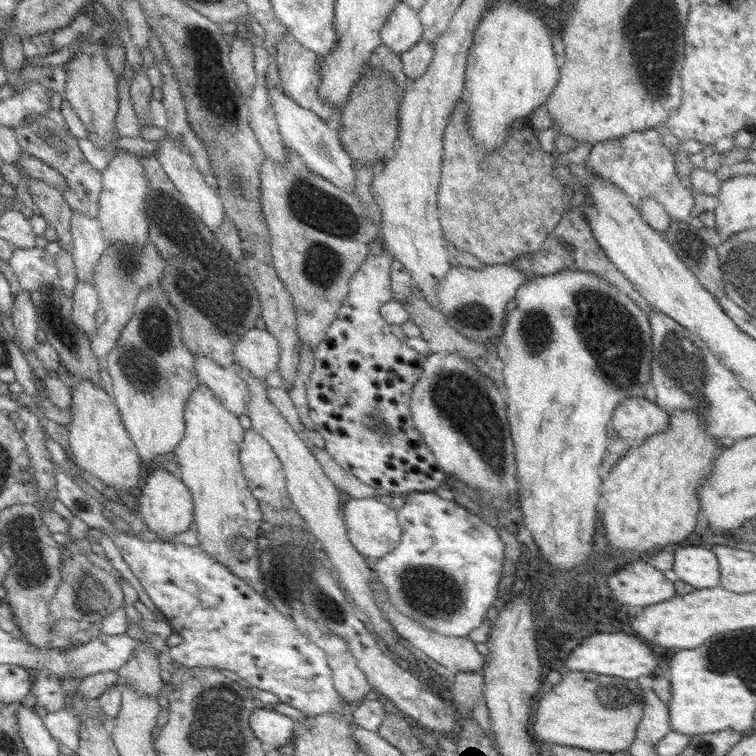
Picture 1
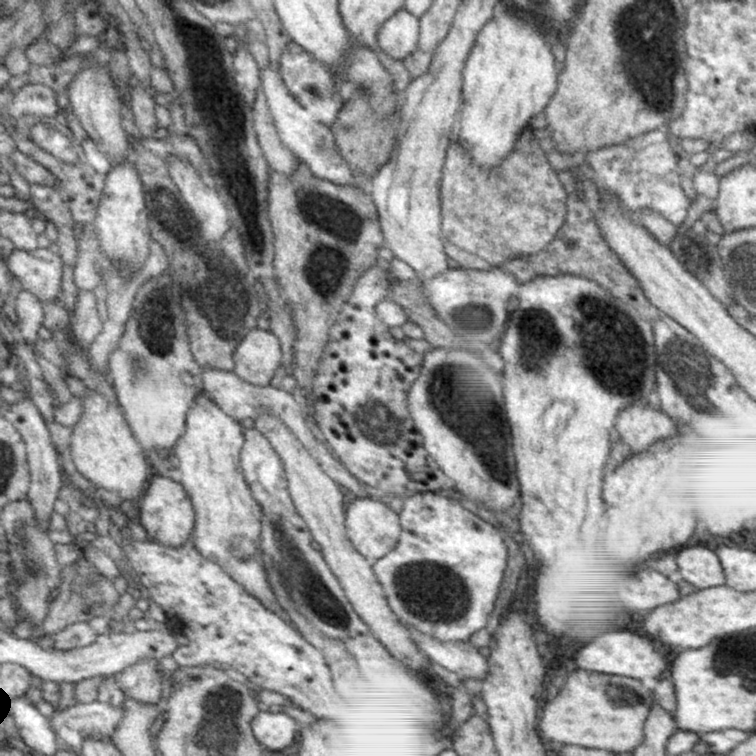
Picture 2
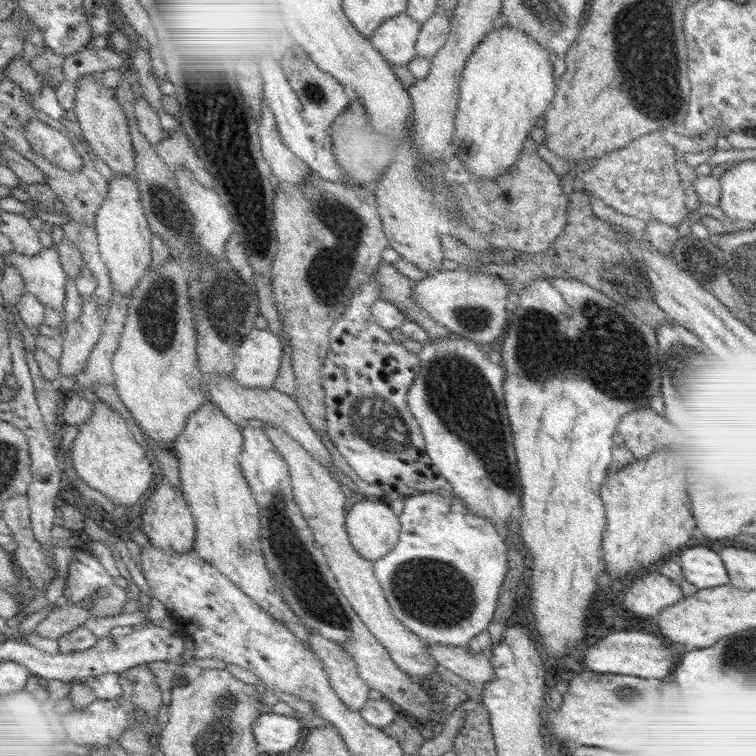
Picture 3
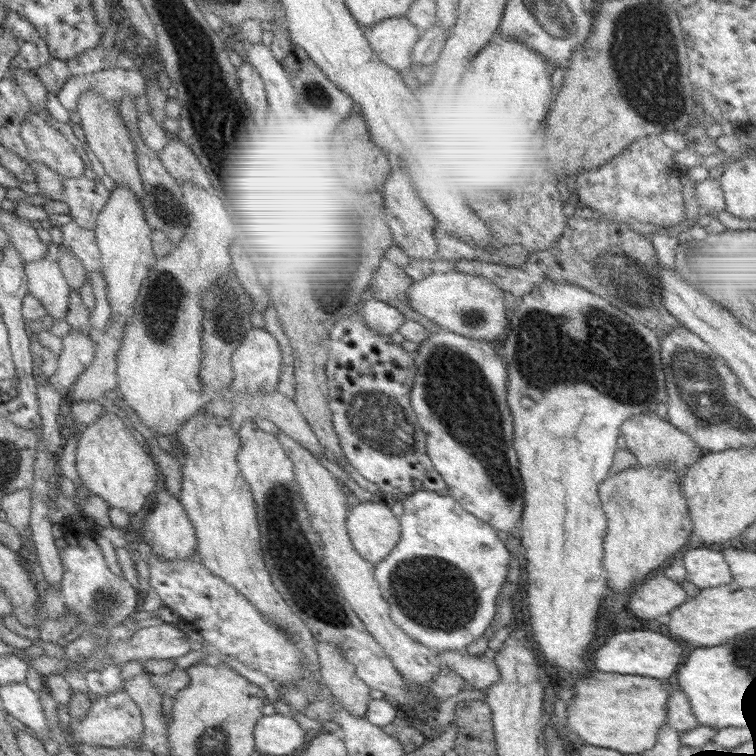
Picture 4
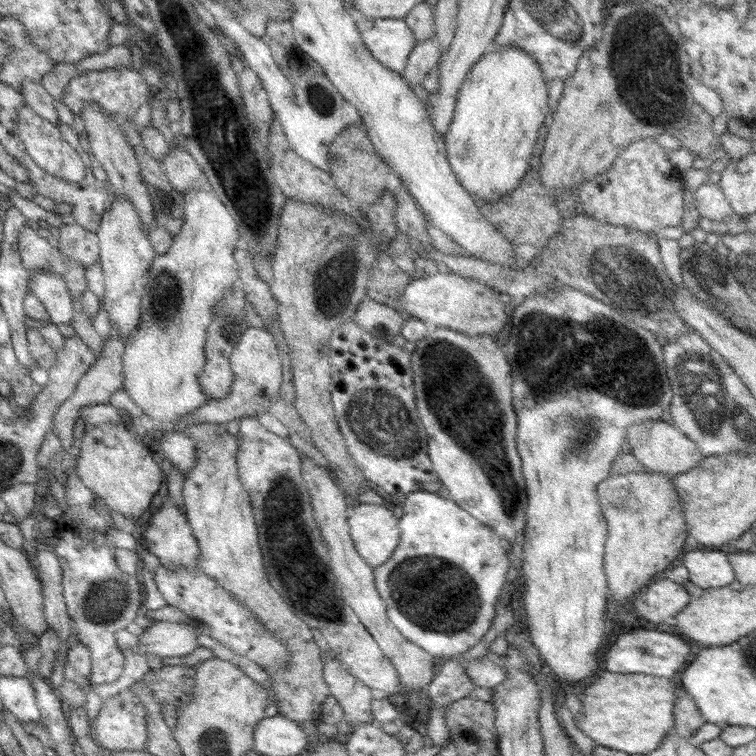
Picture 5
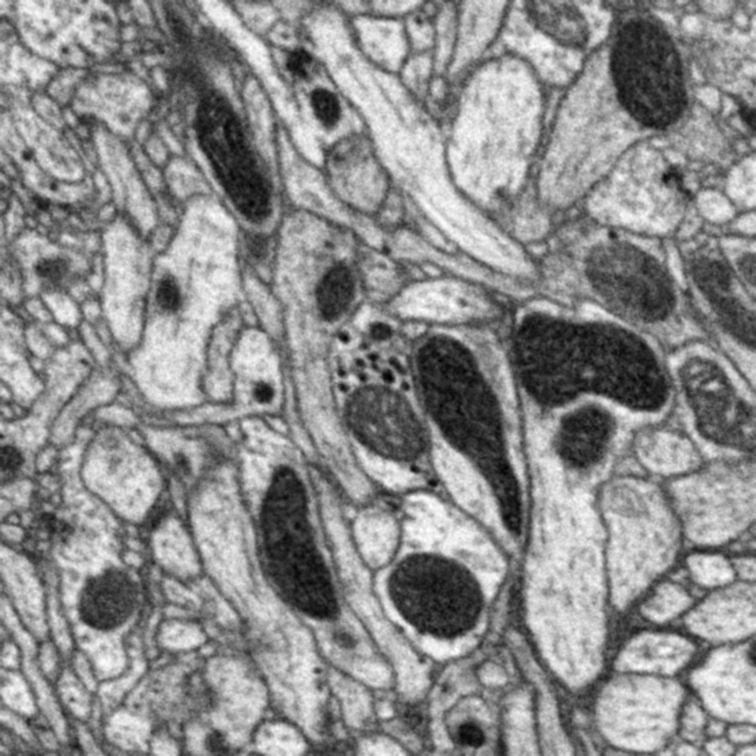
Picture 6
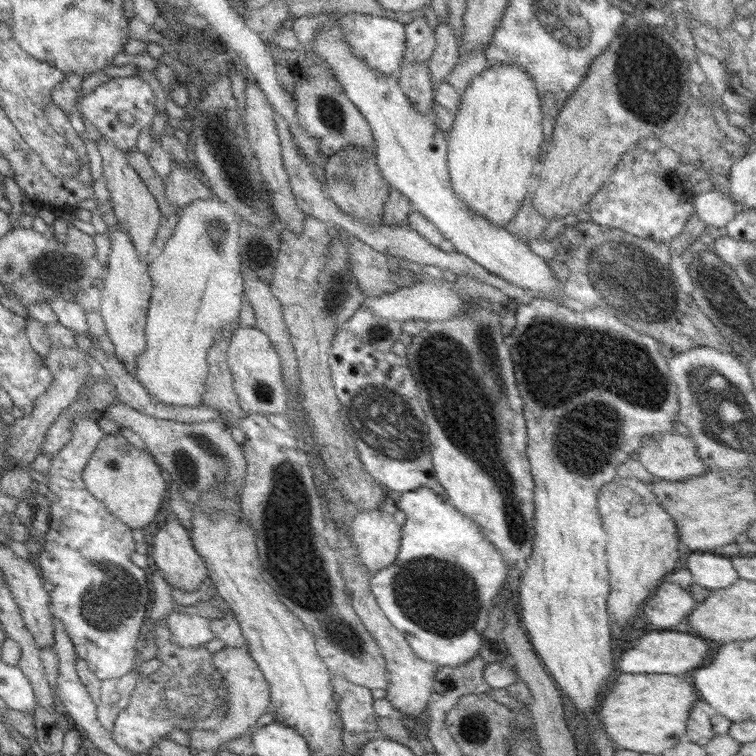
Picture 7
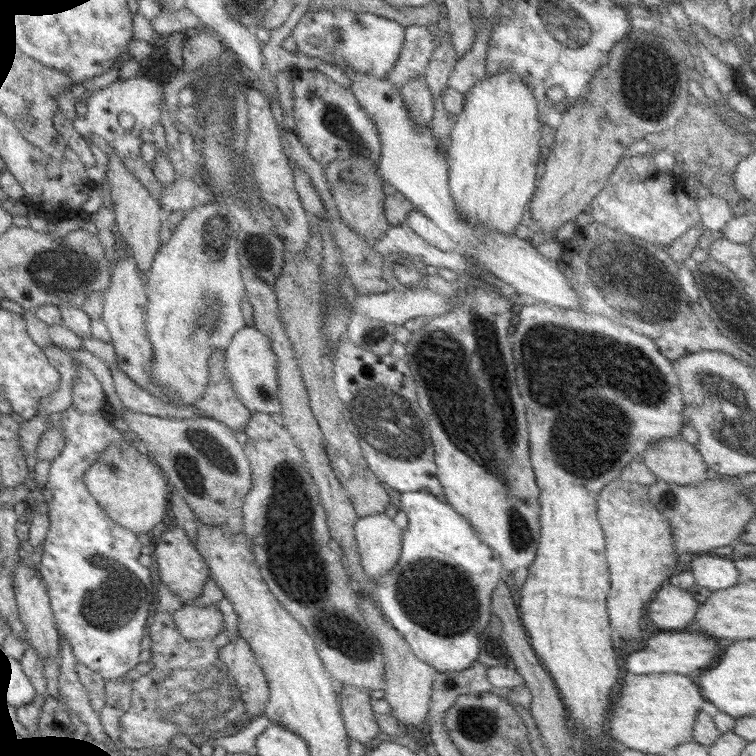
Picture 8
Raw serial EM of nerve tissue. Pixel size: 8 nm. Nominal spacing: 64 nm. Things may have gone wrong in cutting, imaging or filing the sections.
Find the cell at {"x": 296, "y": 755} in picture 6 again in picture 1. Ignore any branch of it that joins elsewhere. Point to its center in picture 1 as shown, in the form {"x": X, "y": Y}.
{"x": 271, "y": 728}

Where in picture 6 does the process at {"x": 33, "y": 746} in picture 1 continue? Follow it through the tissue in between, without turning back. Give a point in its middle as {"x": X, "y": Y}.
{"x": 16, "y": 695}

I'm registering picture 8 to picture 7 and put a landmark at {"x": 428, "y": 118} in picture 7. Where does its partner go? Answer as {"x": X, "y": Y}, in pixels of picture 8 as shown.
{"x": 428, "y": 118}

